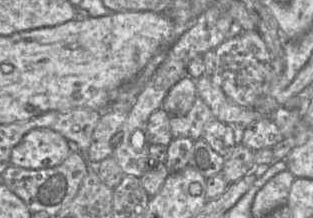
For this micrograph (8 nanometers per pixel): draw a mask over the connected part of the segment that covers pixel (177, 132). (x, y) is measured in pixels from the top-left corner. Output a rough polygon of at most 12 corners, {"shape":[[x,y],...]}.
{"shape":[[198,96],[184,116],[170,118],[174,138],[202,139],[215,119]]}

